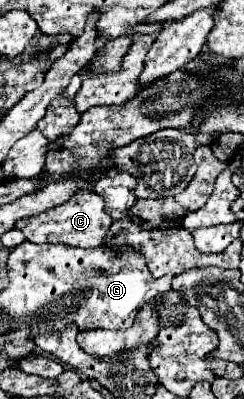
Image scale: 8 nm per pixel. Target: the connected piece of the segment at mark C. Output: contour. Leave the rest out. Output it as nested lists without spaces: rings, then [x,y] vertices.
[[[81,190],[81,194],[75,194],[69,202],[65,202],[61,206],[57,206],[45,214],[39,214],[37,218],[21,220],[17,224],[17,230],[21,230],[25,234],[25,238],[33,244],[51,242],[51,244],[69,244],[69,246],[77,246],[77,248],[97,248],[97,246],[103,246],[103,238],[107,236],[111,224],[113,224],[113,220],[105,212],[103,198],[95,192]]]

